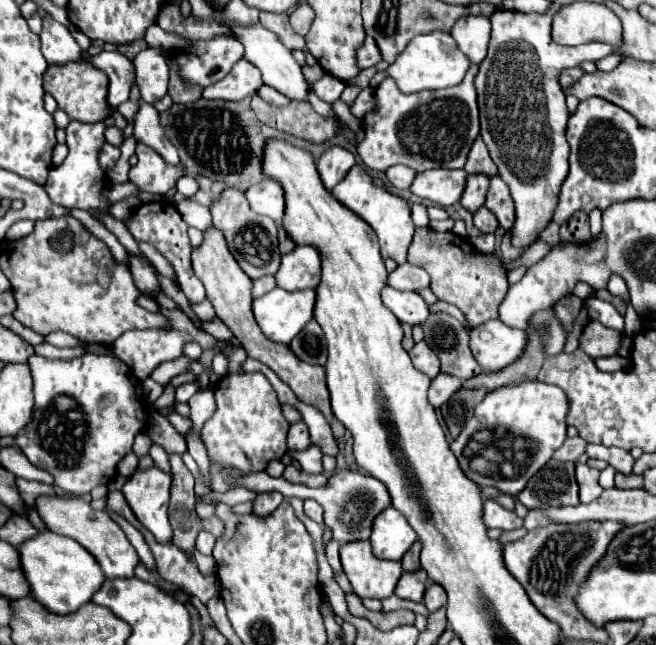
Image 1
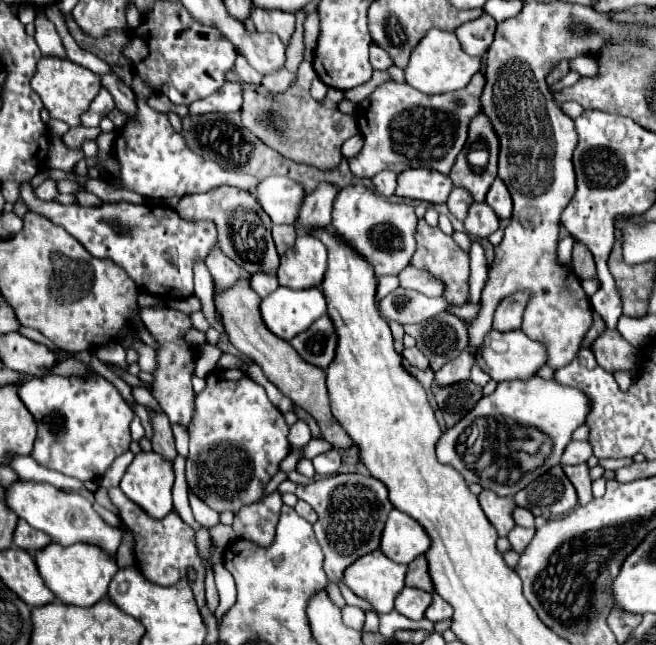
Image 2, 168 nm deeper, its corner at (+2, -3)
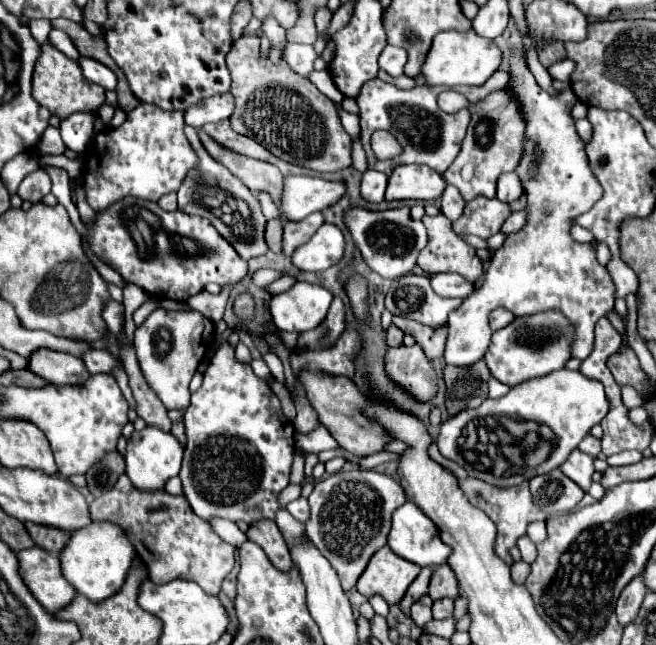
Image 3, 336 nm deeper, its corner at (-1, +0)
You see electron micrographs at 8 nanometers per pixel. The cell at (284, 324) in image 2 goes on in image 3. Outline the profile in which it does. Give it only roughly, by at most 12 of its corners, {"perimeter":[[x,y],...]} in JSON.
{"perimeter":[[298,281],[270,301],[280,331],[320,325],[332,293]]}

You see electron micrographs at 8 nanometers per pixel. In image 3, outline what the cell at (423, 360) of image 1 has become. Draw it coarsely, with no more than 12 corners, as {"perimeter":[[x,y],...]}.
{"perimeter":[[420,345],[388,349],[386,371],[420,401],[438,391]]}

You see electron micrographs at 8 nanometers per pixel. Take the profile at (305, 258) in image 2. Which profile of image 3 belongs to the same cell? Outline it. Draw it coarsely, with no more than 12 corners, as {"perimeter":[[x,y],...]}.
{"perimeter":[[324,223],[292,253],[292,265],[318,273],[344,253],[342,231]]}

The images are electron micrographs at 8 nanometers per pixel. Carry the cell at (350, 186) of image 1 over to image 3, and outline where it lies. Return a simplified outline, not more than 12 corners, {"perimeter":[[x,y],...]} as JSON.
{"perimeter":[[350,207],[344,225],[384,279],[410,273],[426,245],[410,207]]}

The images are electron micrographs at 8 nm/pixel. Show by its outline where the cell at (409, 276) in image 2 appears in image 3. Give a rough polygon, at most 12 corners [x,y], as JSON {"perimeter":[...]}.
{"perimeter":[[434,273],[440,297],[468,297],[474,283],[458,273]]}

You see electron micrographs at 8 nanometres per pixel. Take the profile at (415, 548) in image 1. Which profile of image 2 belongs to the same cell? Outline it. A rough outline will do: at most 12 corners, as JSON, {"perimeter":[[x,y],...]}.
{"perimeter":[[419,556],[409,564],[405,584],[435,592],[427,558]]}

